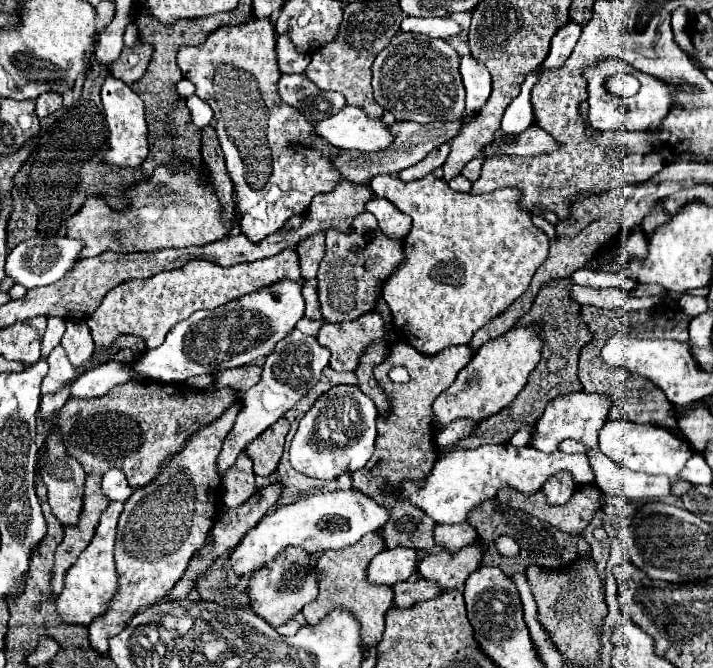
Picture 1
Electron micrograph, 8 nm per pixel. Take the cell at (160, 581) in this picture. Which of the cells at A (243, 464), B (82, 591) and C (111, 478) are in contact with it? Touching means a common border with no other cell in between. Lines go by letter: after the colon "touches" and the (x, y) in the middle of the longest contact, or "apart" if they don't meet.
A: touches (220, 492)
B: touches (114, 566)
C: touches (129, 496)

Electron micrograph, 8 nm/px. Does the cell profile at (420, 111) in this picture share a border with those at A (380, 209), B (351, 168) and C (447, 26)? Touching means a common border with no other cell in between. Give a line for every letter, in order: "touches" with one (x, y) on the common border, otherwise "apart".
A: apart
B: touches (430, 122)
C: touches (424, 34)

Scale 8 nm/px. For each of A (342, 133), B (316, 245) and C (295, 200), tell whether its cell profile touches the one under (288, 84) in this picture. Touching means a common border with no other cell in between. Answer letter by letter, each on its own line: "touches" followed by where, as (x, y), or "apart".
A: touches (330, 115)
B: apart
C: touches (290, 105)

